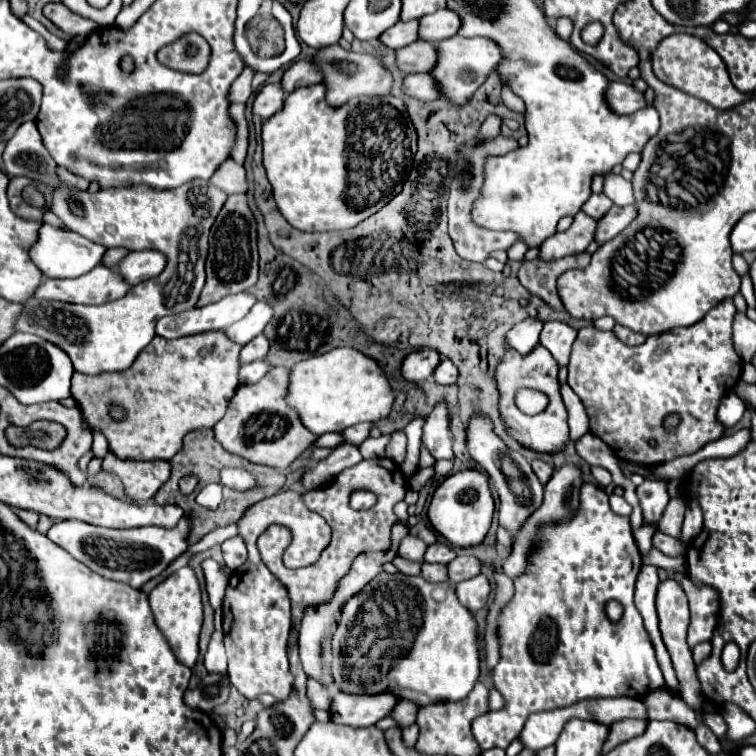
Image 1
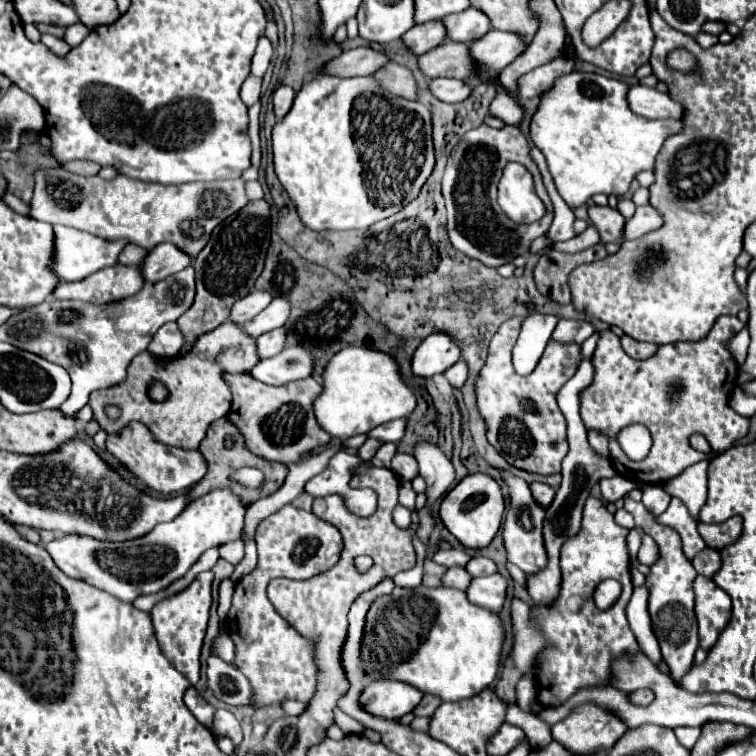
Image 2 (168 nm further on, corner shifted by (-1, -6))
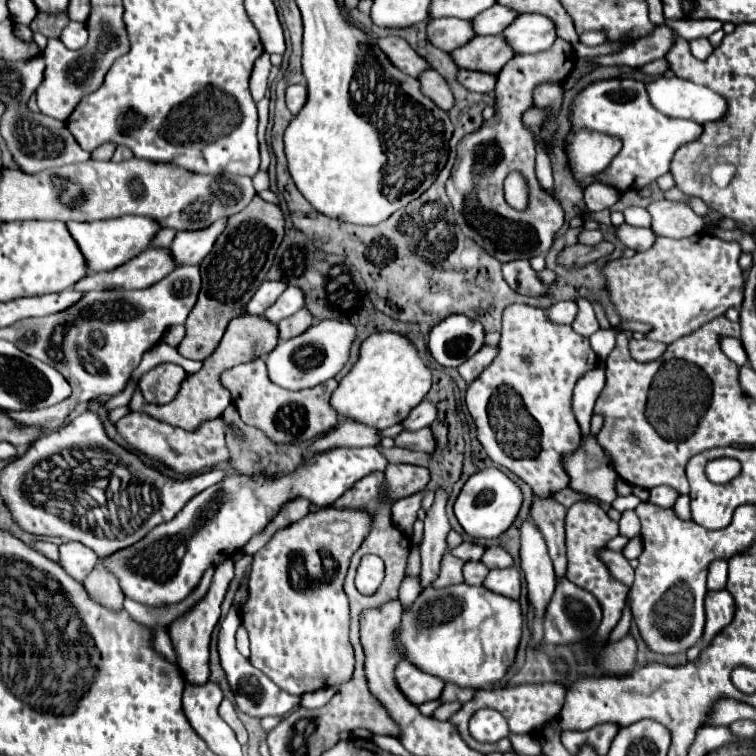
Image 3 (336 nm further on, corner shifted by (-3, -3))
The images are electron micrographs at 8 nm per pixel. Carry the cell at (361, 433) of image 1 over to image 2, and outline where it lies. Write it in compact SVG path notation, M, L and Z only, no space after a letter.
M394 419L388 423L378 425L374 431L370 431L370 437L378 437L382 441L392 441L398 443L404 437L404 429L406 429L408 419Z

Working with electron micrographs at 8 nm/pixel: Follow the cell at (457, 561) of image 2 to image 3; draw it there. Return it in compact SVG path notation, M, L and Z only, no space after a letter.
M462 542L460 546L456 546L454 550L450 550L456 558L468 562L468 560L480 560L482 554L484 554L484 548L474 544L474 542Z

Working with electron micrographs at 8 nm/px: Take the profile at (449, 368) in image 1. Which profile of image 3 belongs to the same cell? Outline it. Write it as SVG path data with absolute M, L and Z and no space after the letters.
M482 346L472 358L468 358L464 364L458 366L458 372L460 372L462 380L464 380L466 384L474 382L474 380L480 376L480 372L490 364L490 360L492 360L494 356L496 356L496 346L494 346L494 348Z

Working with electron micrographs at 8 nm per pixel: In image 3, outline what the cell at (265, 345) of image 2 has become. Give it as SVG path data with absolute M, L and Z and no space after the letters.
M302 308L302 310L296 312L294 316L282 320L282 322L278 324L278 336L280 336L280 340L290 340L290 338L302 334L302 332L304 332L306 328L310 328L312 324L314 324L312 316L308 316L308 312L304 312L304 308Z

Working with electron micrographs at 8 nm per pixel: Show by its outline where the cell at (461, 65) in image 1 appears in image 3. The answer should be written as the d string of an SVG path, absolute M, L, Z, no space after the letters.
M520 14L504 32L506 44L514 54L536 54L548 50L556 40L552 20L540 14Z

